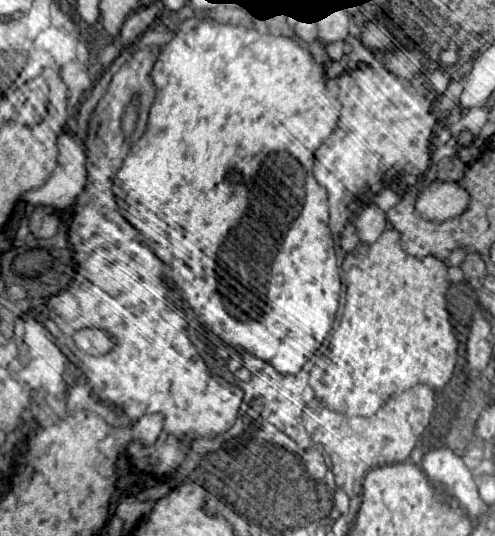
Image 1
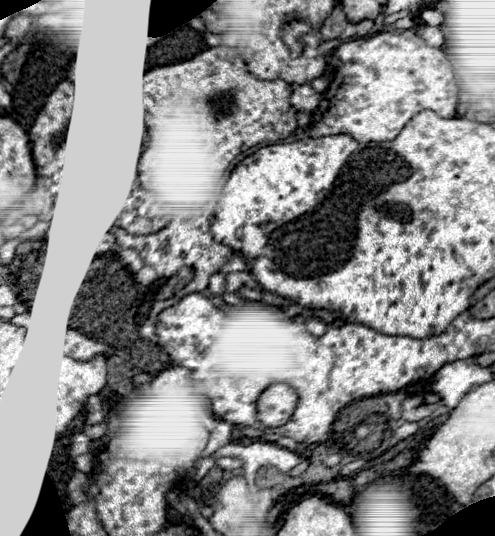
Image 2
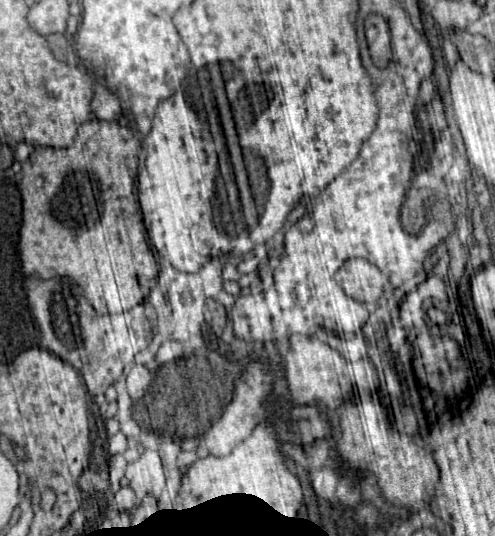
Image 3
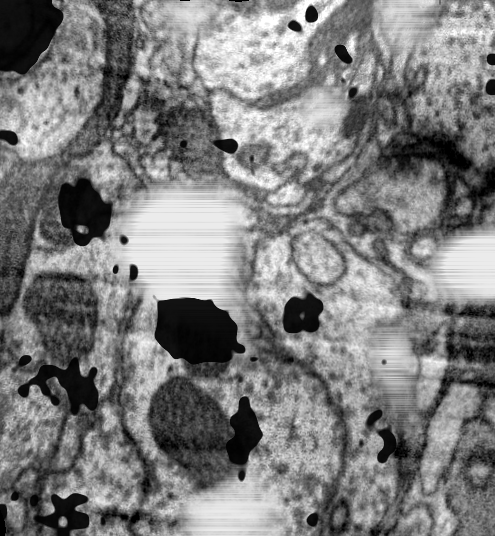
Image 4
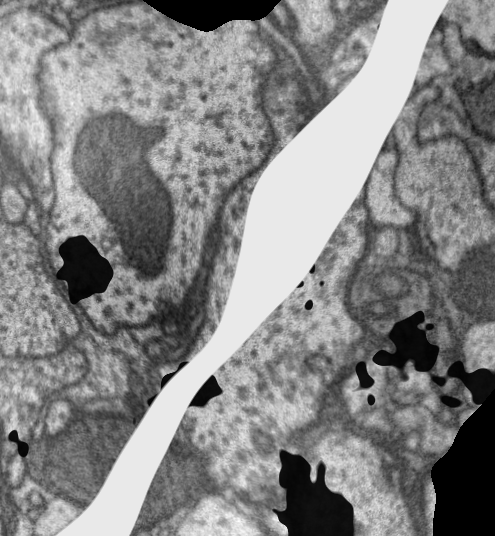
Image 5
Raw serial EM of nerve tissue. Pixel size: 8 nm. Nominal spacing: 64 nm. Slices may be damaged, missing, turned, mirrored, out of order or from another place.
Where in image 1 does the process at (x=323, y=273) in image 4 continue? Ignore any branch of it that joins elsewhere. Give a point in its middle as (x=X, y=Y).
(x=93, y=341)

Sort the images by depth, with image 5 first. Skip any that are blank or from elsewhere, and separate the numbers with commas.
5, 1, 2, 3, 4

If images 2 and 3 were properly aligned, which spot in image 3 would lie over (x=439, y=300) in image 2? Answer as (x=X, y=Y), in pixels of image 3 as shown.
(x=350, y=99)

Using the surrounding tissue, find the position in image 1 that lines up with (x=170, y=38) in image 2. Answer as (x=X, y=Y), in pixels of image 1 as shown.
(x=471, y=319)

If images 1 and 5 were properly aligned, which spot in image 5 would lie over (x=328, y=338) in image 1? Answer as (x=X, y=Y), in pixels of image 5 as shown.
(x=60, y=288)

